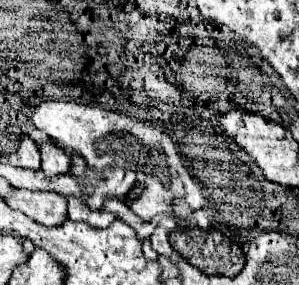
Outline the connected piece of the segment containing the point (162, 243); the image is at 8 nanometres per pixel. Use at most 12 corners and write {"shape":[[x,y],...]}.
{"shape":[[156,228],[150,236],[152,250],[162,256],[172,254],[166,228]]}

